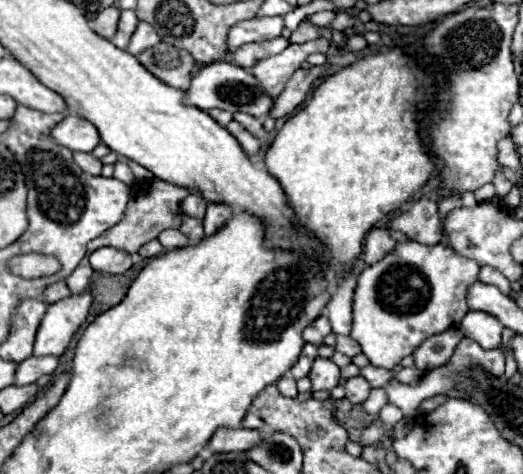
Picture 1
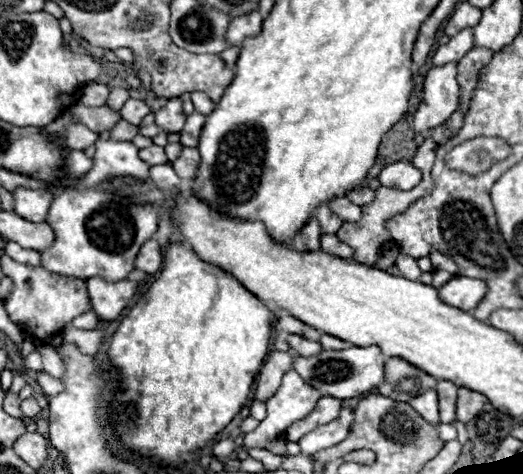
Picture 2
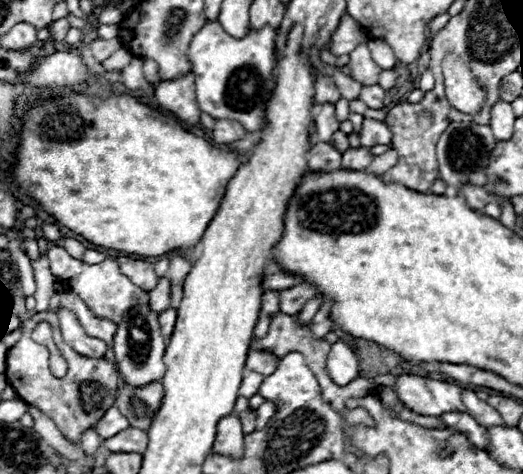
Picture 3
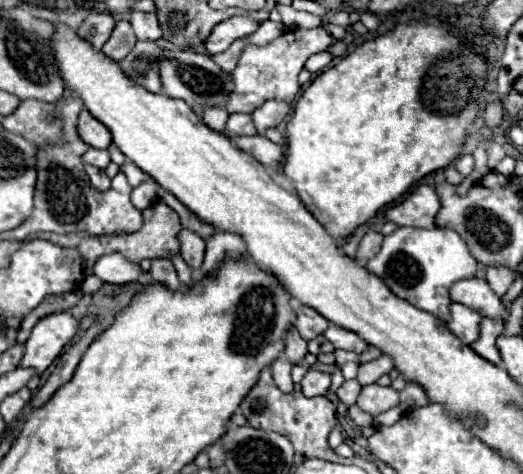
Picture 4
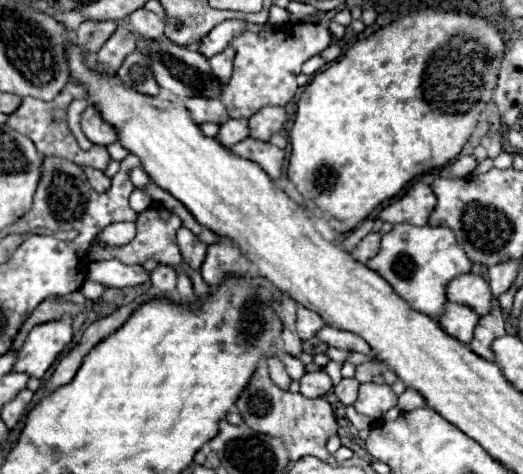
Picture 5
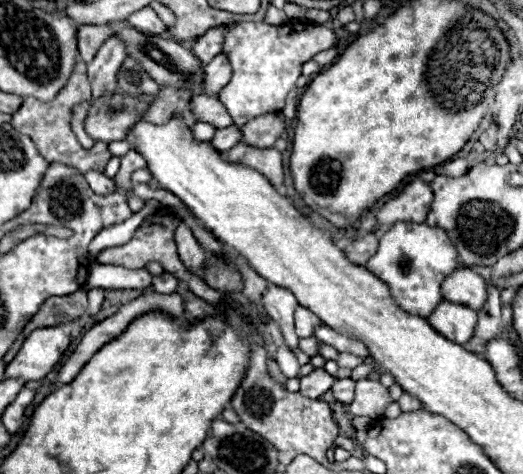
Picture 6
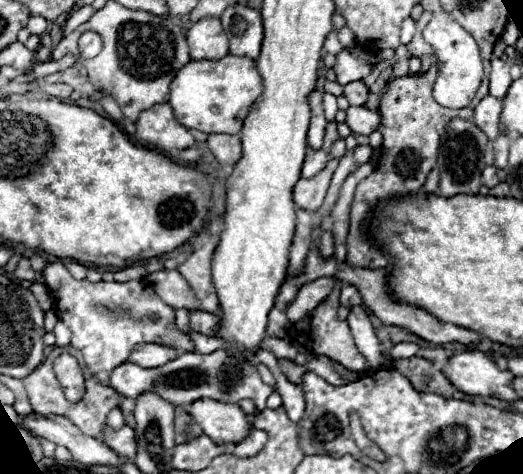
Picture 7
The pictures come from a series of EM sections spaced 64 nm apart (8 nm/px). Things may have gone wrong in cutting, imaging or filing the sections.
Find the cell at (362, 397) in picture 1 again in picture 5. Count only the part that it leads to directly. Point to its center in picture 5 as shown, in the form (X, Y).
(347, 391)

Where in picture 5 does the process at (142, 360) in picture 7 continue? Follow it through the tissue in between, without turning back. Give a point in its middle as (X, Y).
(222, 66)

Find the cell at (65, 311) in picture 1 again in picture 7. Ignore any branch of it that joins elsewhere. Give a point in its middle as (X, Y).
(472, 370)

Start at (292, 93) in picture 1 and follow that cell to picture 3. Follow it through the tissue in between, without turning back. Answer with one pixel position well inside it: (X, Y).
(142, 273)

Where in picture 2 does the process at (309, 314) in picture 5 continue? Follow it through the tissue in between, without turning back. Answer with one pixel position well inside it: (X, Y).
(186, 165)

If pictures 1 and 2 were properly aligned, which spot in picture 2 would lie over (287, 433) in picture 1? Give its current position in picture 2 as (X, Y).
(188, 53)

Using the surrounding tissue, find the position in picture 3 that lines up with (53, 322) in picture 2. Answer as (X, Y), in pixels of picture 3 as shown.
(150, 41)

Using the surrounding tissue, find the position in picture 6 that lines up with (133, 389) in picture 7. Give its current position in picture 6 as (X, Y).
(191, 51)

